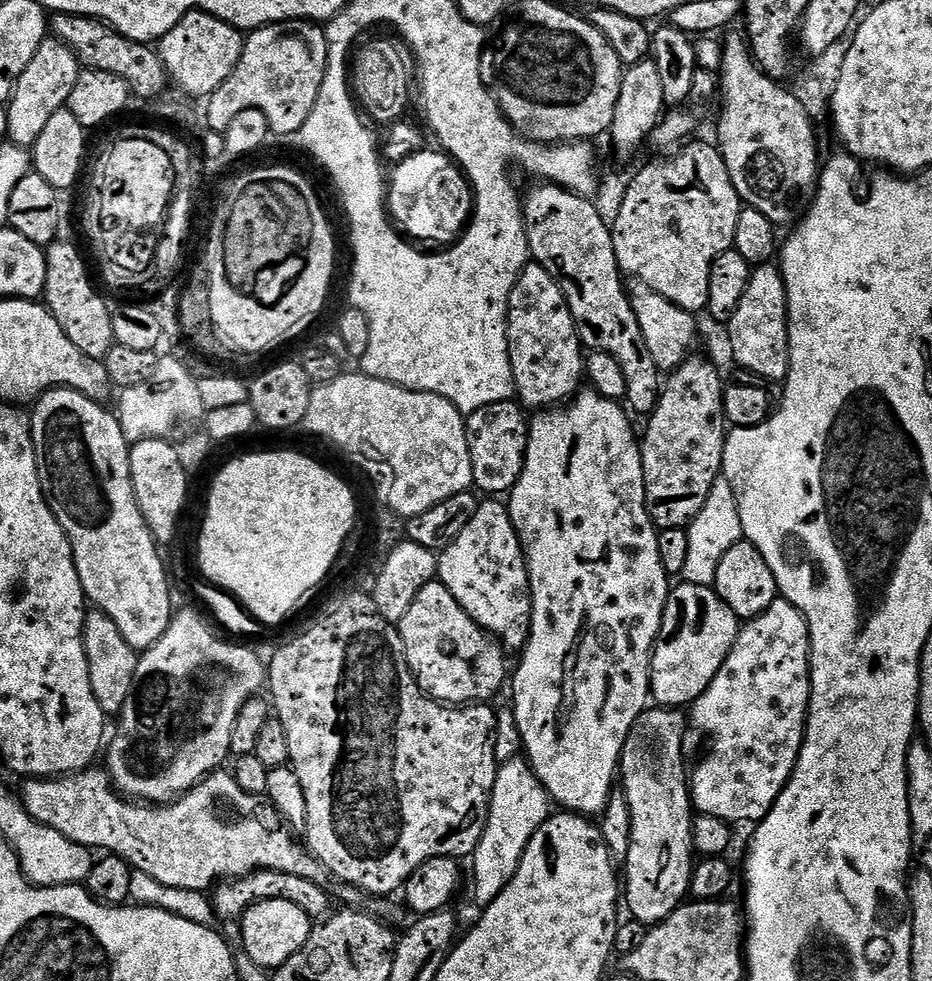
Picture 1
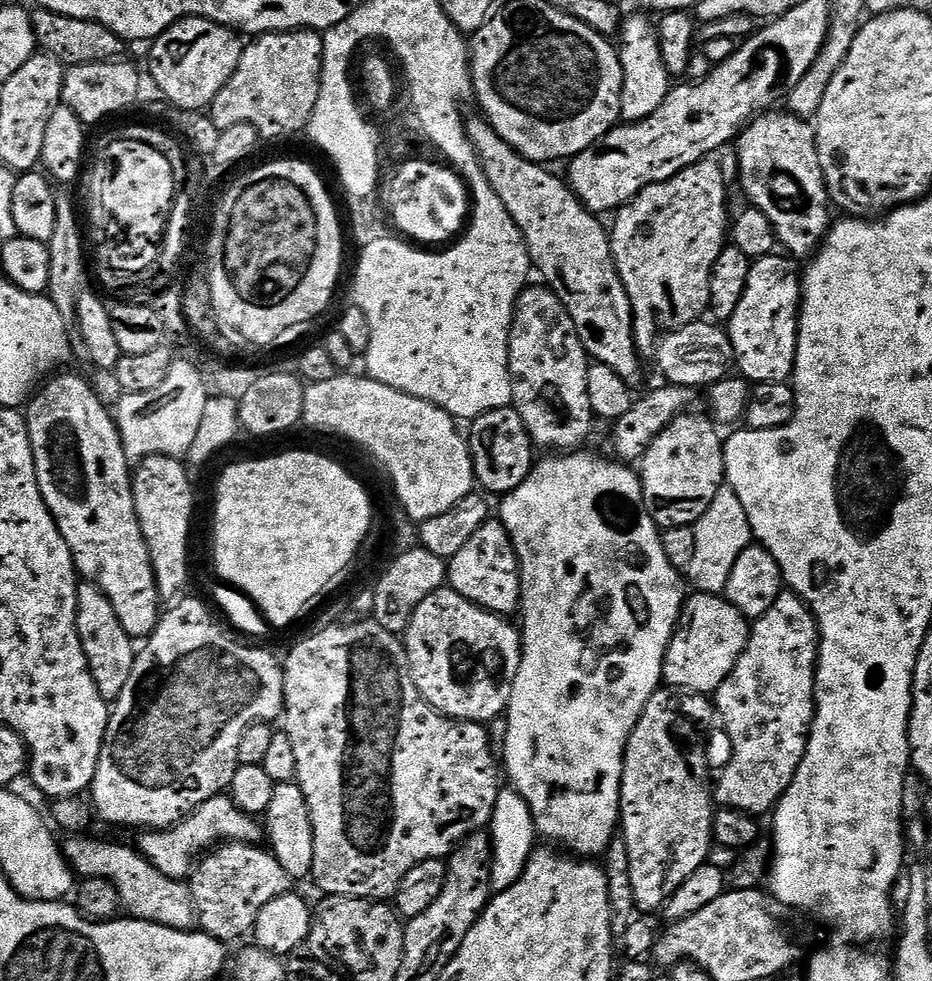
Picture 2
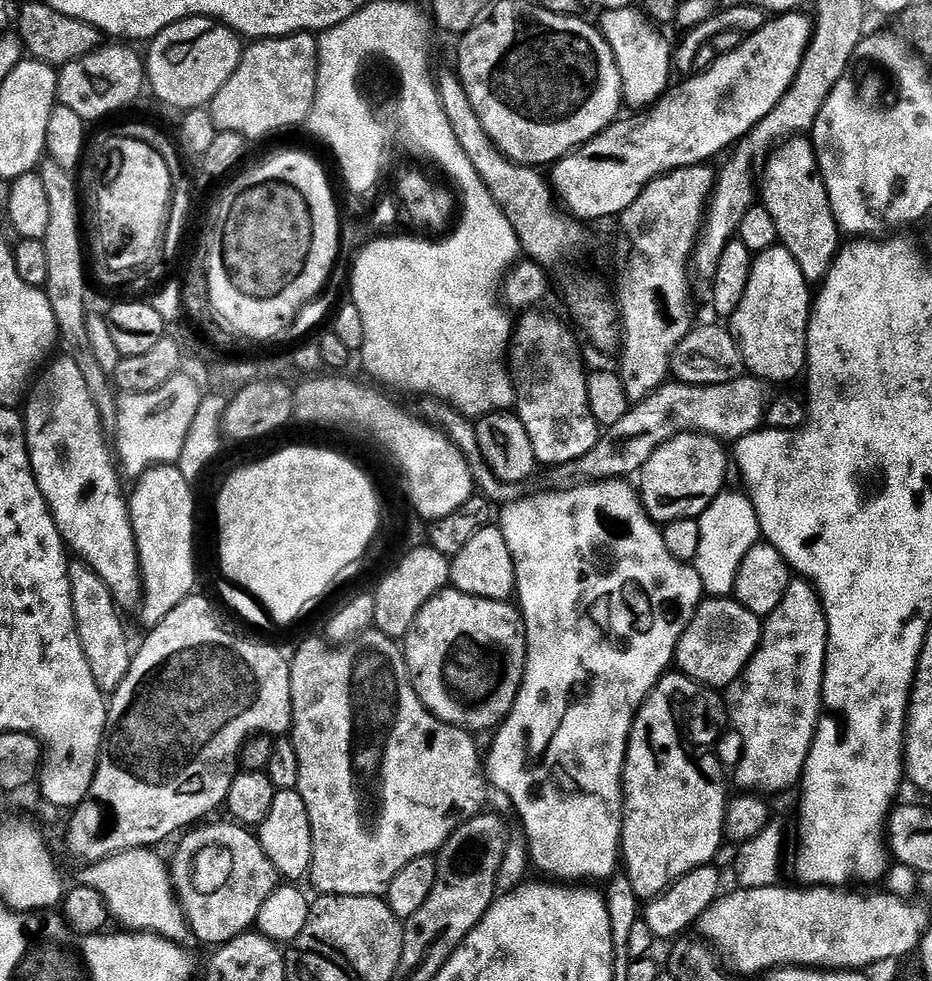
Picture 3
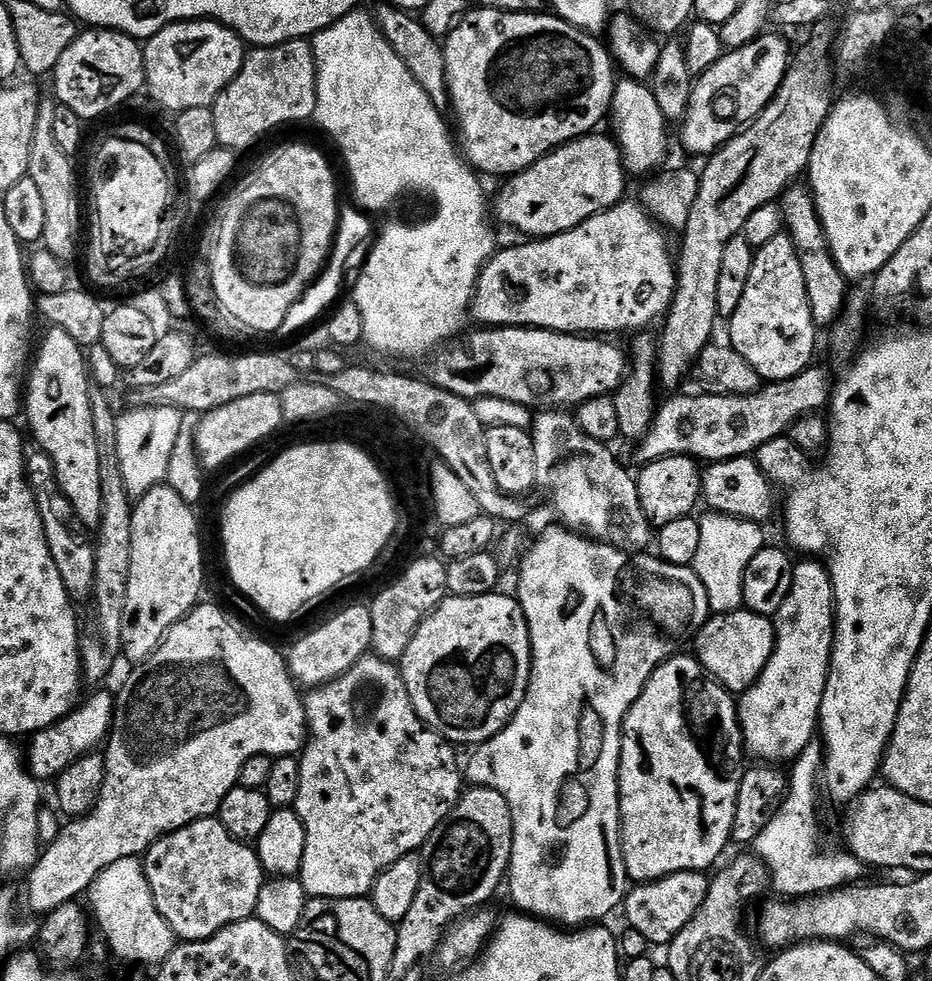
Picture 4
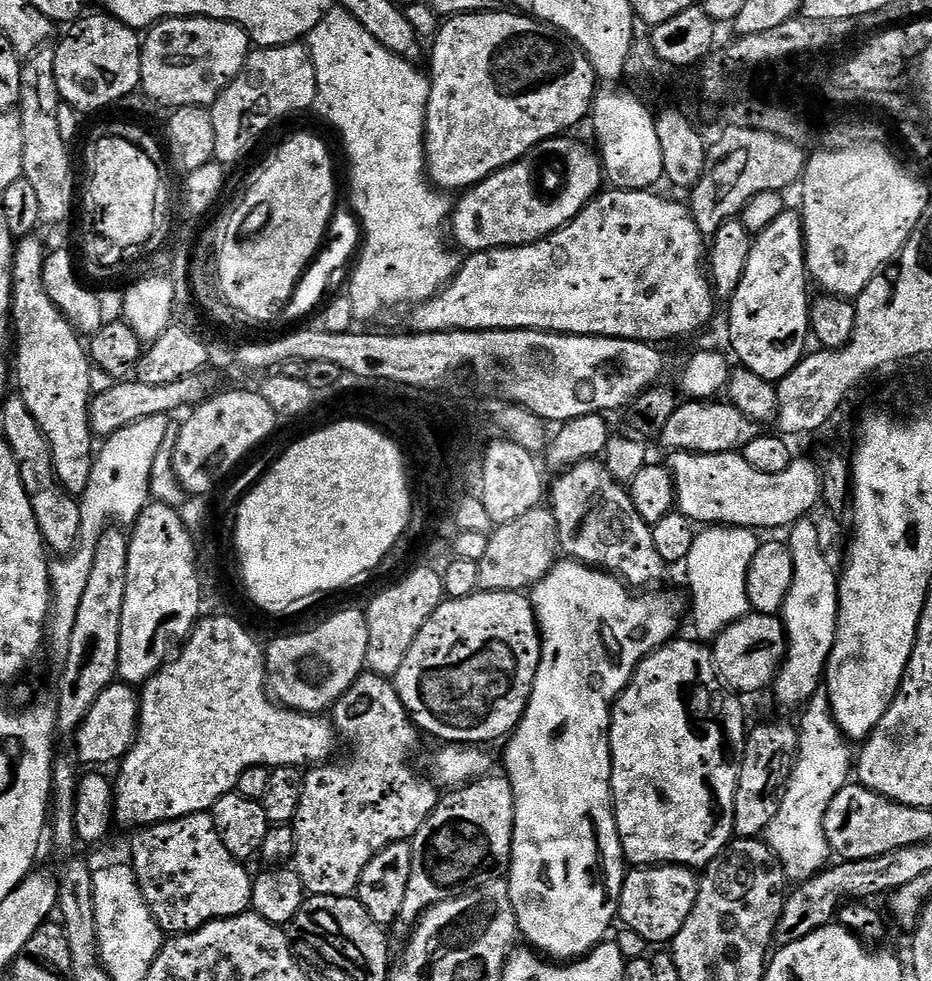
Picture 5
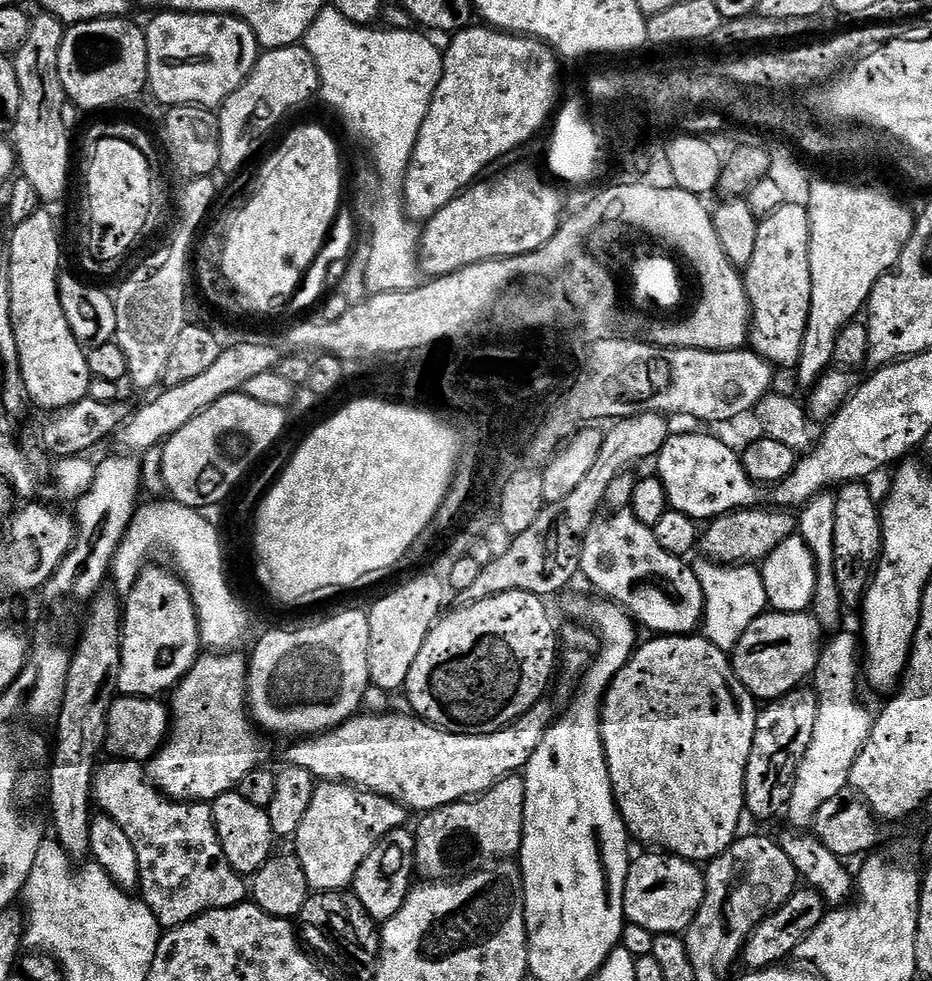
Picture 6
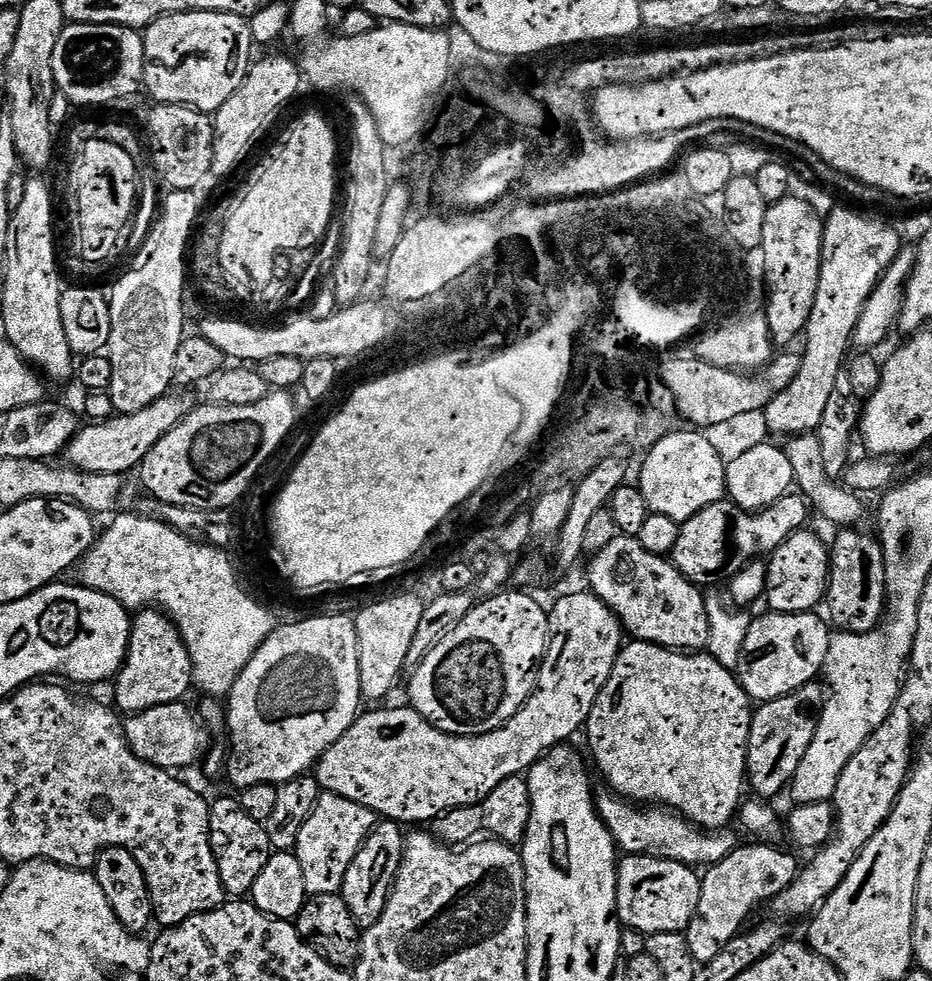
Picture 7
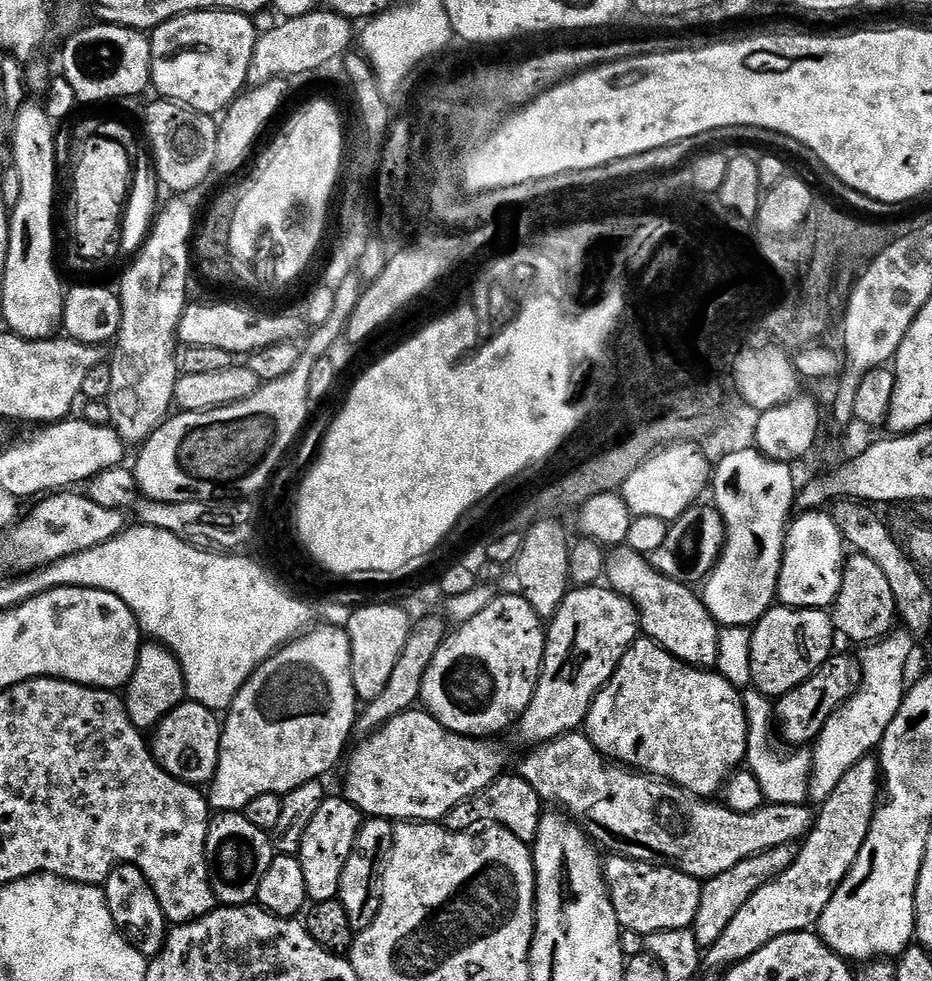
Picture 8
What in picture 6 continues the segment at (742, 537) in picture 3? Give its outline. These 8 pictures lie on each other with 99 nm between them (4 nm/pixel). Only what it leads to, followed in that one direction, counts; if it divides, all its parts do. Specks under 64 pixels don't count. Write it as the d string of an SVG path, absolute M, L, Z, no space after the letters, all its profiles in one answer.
M704 564L695 565L694 571L704 595L704 618L702 635L718 650L726 654L738 646L746 626L754 622L768 608L766 588L762 586L759 567L750 564Z

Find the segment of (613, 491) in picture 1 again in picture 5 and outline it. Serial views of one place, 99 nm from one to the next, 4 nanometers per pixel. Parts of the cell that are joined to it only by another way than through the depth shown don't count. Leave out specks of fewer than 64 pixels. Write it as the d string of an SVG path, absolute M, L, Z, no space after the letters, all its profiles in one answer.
M564 558L553 566L550 574L546 574L546 578L539 580L530 592L532 608L536 612L536 623L540 625L540 665L528 699L528 709L524 711L524 717L517 724L516 731L511 733L507 741L508 749L504 752L505 769L503 768L503 771L514 790L514 802L516 803L516 821L512 835L512 863L506 869L506 879L512 905L516 911L519 935L523 939L525 936L529 940L525 941L533 949L539 950L545 957L556 962L578 960L587 952L597 948L599 944L605 943L609 939L608 931L611 930L612 923L617 923L618 920L620 895L626 875L626 861L620 845L620 835L616 829L616 814L612 807L612 747L608 737L612 725L612 706L617 696L626 690L638 665L650 653L657 652L662 645L669 643L679 633L676 631L680 628L680 619L683 616L685 619L686 616L686 596L684 604L682 593L652 591L656 590L637 594L619 576L613 576L610 572L594 568L591 564L582 564L578 560Z

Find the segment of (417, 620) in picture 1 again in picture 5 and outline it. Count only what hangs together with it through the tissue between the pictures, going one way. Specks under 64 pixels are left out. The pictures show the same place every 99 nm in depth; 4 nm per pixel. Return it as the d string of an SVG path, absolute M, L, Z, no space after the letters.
M477 590L473 596L466 598L445 599L444 603L430 614L426 626L418 630L418 638L414 638L414 646L410 646L410 654L406 654L406 662L396 671L394 683L402 702L406 706L409 716L412 717L413 724L420 729L421 733L437 736L452 746L484 746L487 740L503 741L505 737L516 731L524 711L528 709L528 699L532 693L534 680L538 674L540 665L540 625L536 623L536 612L532 608L531 599L527 595L519 592L485 592Z

